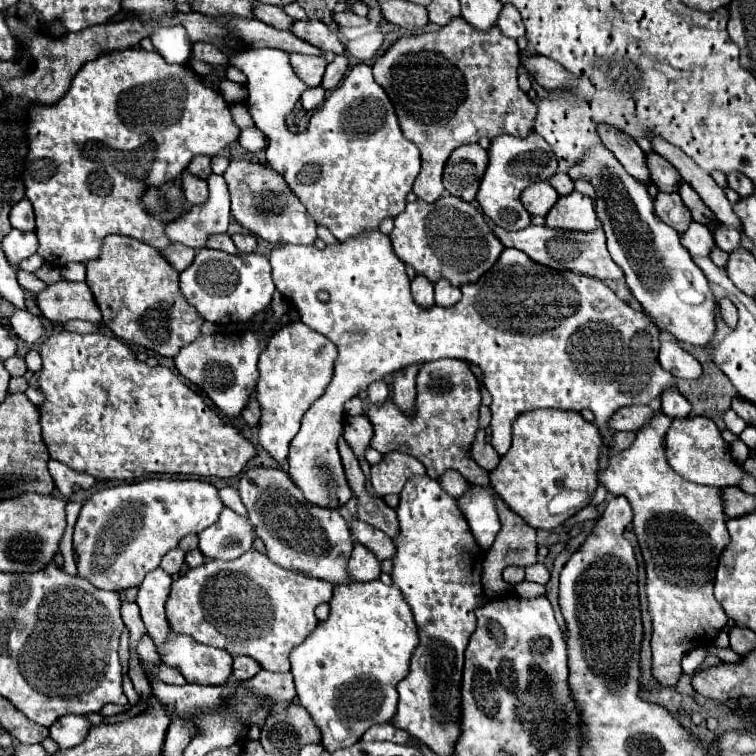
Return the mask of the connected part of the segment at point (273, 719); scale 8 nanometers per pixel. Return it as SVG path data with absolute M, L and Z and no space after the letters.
M289 704L283 712L267 716L259 742L271 754L297 754L305 744L319 744L321 732L303 706Z

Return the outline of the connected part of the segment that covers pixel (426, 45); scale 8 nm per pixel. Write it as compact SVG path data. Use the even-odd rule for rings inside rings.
M461 16L453 18L437 32L401 36L381 58L377 58L377 62L373 64L373 76L389 94L405 138L411 140L421 152L421 172L413 184L413 192L417 198L435 202L443 194L443 166L455 148L463 144L475 144L483 136L487 136L489 140L501 134L527 136L527 132L533 130L535 104L517 86L519 66L519 46L513 38L503 36L497 26L489 30L477 30Z

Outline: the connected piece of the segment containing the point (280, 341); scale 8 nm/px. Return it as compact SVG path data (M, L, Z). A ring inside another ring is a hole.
M291 322L275 332L259 356L259 380L255 388L255 400L261 406L259 442L279 464L287 460L289 444L299 432L303 414L331 382L335 360L337 346L303 322Z

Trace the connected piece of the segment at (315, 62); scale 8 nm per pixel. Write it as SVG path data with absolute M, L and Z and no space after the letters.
M289 54L293 72L307 84L307 86L319 86L327 68L327 60L323 56L307 56L307 54Z

